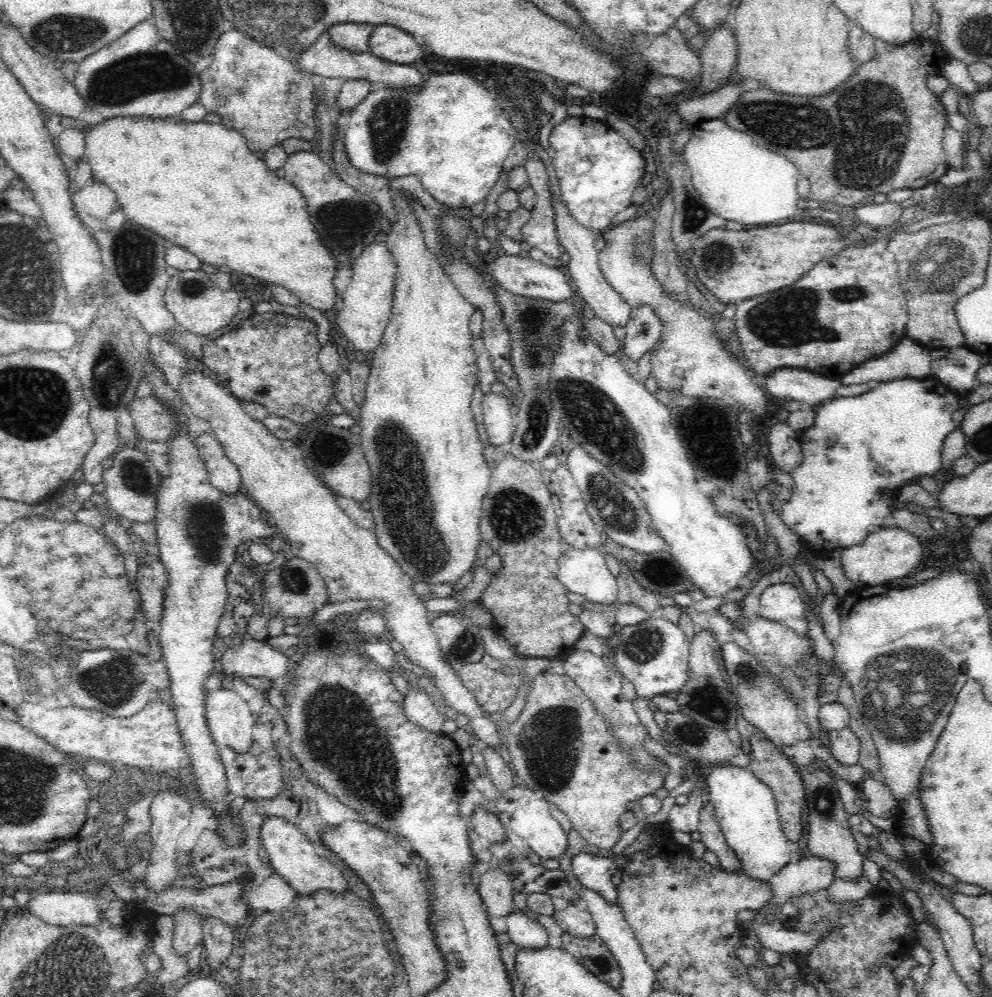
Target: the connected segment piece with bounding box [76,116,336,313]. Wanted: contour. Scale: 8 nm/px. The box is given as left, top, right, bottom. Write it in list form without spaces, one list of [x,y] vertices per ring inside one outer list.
[[[116,116],[102,120],[98,124],[82,128],[82,132],[84,132],[85,148],[76,164],[78,162],[89,164],[92,179],[98,181],[98,183],[108,185],[108,188],[116,195],[116,206],[123,212],[126,220],[154,231],[171,245],[188,250],[188,252],[198,257],[201,262],[211,264],[215,268],[228,266],[237,273],[254,276],[257,283],[266,282],[270,286],[284,286],[294,296],[297,296],[302,303],[310,304],[318,313],[330,310],[334,306],[336,291],[332,287],[332,278],[334,278],[336,272],[336,262],[332,262],[330,252],[320,244],[320,238],[314,232],[314,226],[310,224],[308,211],[306,211],[306,199],[302,196],[300,189],[290,184],[285,178],[276,177],[275,173],[266,167],[266,163],[252,153],[244,135],[241,135],[240,132],[226,128],[222,123],[194,122],[178,117],[152,119],[150,117],[132,116]]]

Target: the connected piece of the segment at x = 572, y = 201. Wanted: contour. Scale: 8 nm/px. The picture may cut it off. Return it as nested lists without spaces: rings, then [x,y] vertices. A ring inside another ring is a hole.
[[[567,116],[559,124],[552,126],[547,153],[558,178],[560,199],[582,226],[595,230],[599,234],[614,225],[612,220],[618,212],[622,212],[633,204],[632,196],[644,176],[645,159],[642,152],[630,145],[624,137],[608,125],[606,120]]]

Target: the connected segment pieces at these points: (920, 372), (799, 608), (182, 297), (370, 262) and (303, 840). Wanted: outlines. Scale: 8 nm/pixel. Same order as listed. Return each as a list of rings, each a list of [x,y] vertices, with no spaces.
[[[908,337],[901,338],[896,346],[876,358],[868,358],[846,374],[839,381],[848,384],[877,382],[902,378],[928,379],[931,374],[930,351]]]
[[[788,583],[770,585],[760,595],[757,615],[791,628],[798,636],[806,638],[808,632],[807,609],[797,592]]]
[[[196,269],[178,271],[171,276],[164,293],[164,300],[181,328],[194,334],[210,334],[230,324],[230,320],[238,312],[238,303],[246,298],[246,294],[247,291],[221,289],[216,285],[213,276]]]
[[[383,242],[370,244],[352,265],[354,276],[343,294],[343,304],[340,312],[336,313],[334,322],[339,326],[337,335],[342,342],[349,346],[354,345],[354,350],[367,355],[370,359],[374,349],[380,346],[391,317],[396,263]]]
[[[266,816],[260,824],[260,844],[262,853],[270,859],[272,870],[280,875],[297,894],[308,896],[316,890],[329,890],[340,894],[347,888],[347,880],[342,871],[328,859],[315,851],[315,844],[298,826],[281,816]]]

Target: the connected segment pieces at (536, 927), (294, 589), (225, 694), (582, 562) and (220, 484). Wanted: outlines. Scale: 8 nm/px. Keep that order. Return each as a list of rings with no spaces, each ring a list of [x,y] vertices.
[[[514,908],[506,915],[508,937],[518,949],[542,949],[548,945],[548,936],[545,928],[537,919],[529,919],[524,911]]]
[[[289,554],[280,566],[267,572],[265,579],[264,599],[266,600],[263,614],[254,615],[247,626],[248,637],[254,640],[264,641],[268,637],[266,622],[270,620],[272,614],[279,614],[284,618],[290,618],[290,616],[297,619],[311,617],[313,622],[314,616],[329,602],[328,588],[324,583],[324,578],[320,576],[311,562],[297,556]]]
[[[204,688],[204,717],[218,748],[230,747],[238,754],[250,748],[255,714],[232,688]]]
[[[562,550],[558,558],[558,579],[570,593],[584,596],[590,603],[609,604],[618,595],[616,578],[608,569],[600,550]]]
[[[211,431],[201,433],[195,442],[211,484],[225,496],[236,496],[243,486],[242,475],[238,467],[226,457],[216,435]]]

